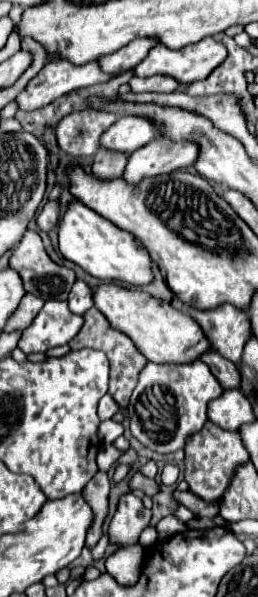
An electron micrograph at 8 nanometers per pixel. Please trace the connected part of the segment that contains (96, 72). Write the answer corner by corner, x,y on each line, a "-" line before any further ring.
66,59
48,61
42,67
42,71
16,97
16,103
22,111
34,111
46,107
48,103
52,103
54,99
62,97
72,89
104,83
108,79
112,79
112,75
102,73
96,61
86,65
74,65

